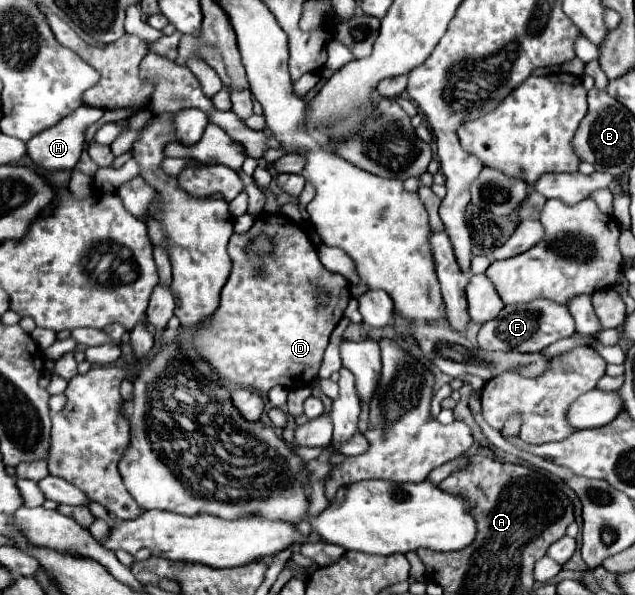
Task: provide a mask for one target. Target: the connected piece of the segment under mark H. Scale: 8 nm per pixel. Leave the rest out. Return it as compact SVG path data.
M93 106L77 108L73 114L63 118L59 124L55 124L53 128L43 130L41 134L33 136L27 142L29 158L35 164L43 166L45 170L71 170L79 162L79 156L81 156L81 152L85 148L85 132L87 132L87 128L91 124L95 124L101 116L103 116L103 110L99 110L99 108L93 108Z

